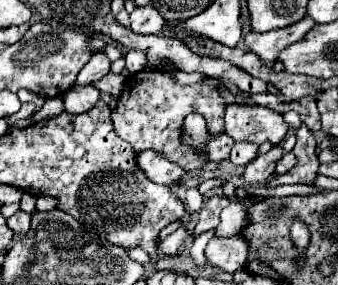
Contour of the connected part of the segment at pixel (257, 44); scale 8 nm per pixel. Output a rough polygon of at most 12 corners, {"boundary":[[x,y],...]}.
{"boundary":[[305,16],[293,26],[245,36],[247,50],[275,62],[281,50],[299,42],[313,26]]}

